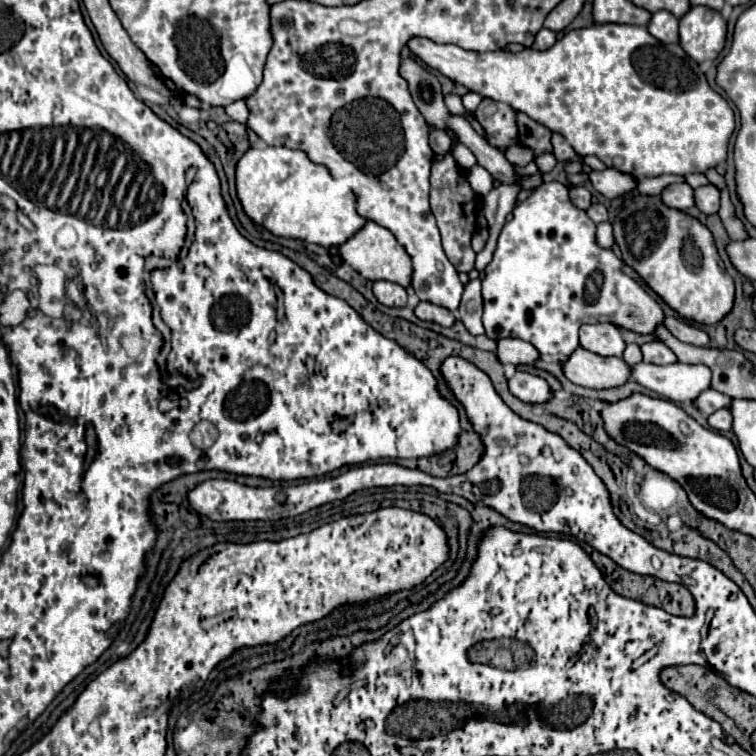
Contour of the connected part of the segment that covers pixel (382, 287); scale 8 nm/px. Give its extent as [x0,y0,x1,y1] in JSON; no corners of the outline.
[373,281,407,307]

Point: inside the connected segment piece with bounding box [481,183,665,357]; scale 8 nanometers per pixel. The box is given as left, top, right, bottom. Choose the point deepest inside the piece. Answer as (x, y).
(548, 276)

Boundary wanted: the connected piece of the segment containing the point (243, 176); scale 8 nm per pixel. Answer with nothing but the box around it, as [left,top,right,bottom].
[237,147,367,247]

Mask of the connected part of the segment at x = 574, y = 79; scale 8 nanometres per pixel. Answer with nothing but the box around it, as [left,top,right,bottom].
[407,23,735,177]

